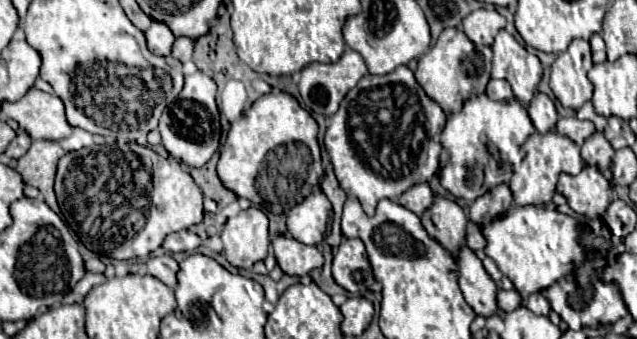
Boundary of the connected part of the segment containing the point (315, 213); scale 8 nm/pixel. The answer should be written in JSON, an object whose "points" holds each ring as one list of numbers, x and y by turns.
{"points":[[313,187,313,193,303,203,299,203,299,207,293,207,287,213,287,229,297,241,305,245,317,245,325,239,329,215,329,199,319,187]]}

